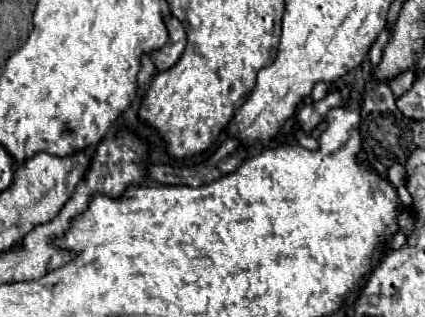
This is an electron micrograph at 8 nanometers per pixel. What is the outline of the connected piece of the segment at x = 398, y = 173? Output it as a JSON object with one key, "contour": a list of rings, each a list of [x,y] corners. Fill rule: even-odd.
{"contour":[[[399,163],[393,164],[387,170],[387,178],[395,187],[404,185],[406,183],[406,172],[404,166]]]}

